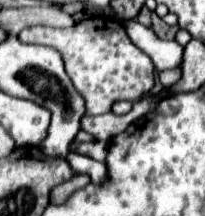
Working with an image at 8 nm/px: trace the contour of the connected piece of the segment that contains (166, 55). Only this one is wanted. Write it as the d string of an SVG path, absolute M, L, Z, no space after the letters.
M134 20L124 22L124 26L126 26L130 40L152 58L158 72L174 70L174 68L182 66L184 48L176 40L160 40L150 28L146 28Z

